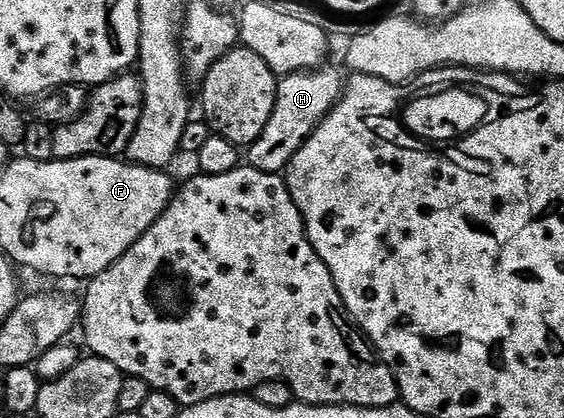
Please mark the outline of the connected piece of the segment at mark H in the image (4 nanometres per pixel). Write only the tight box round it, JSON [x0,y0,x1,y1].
[247,64,343,174]

